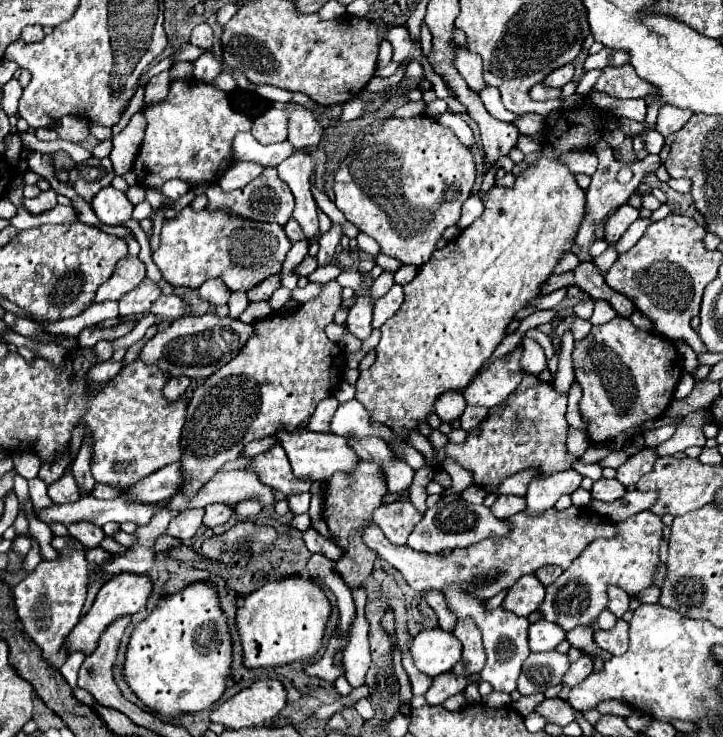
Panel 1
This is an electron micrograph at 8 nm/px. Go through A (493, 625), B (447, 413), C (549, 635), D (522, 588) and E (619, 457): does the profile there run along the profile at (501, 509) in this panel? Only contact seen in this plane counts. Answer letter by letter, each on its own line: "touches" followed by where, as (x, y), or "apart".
A: apart
B: apart
C: apart
D: apart
E: apart

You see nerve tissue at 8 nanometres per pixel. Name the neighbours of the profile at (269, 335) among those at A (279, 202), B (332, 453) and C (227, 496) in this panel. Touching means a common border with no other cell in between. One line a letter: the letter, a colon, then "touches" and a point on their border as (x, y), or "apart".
A: apart
B: touches (288, 430)
C: touches (200, 489)

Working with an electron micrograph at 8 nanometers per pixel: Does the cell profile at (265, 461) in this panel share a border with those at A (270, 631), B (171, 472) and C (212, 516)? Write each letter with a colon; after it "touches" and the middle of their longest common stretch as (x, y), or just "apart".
A: apart
B: apart
C: apart

